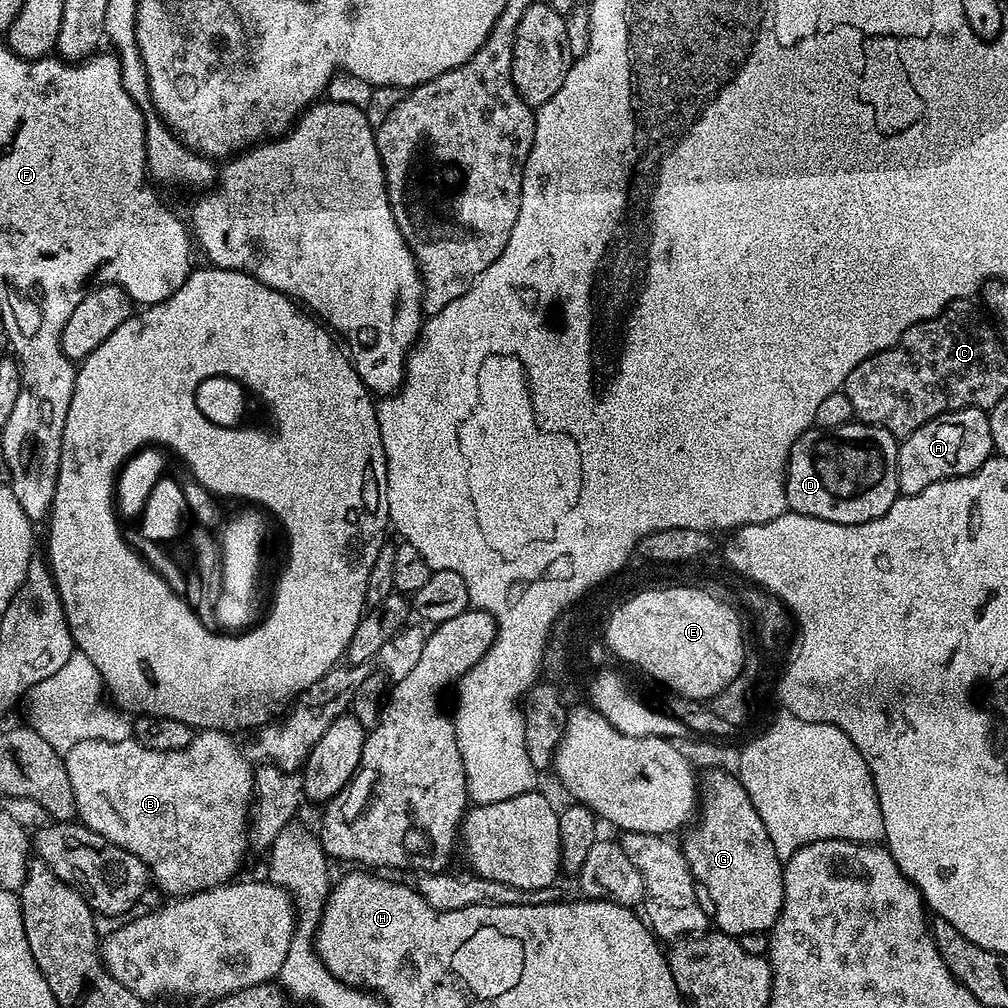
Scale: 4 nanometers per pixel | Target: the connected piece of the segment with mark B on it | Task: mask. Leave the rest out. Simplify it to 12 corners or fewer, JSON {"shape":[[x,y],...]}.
{"shape":[[227,732],[84,741],[79,823],[172,898],[227,884],[254,768]]}

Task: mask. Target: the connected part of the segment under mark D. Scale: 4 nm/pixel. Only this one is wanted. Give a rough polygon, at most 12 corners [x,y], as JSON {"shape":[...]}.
{"shape":[[813,426],[790,450],[789,509],[870,522],[897,496],[897,437]]}

